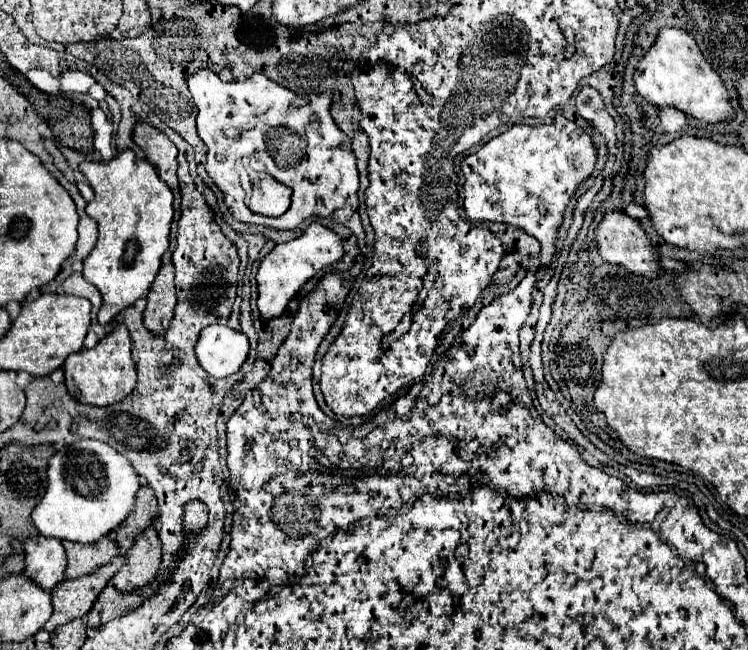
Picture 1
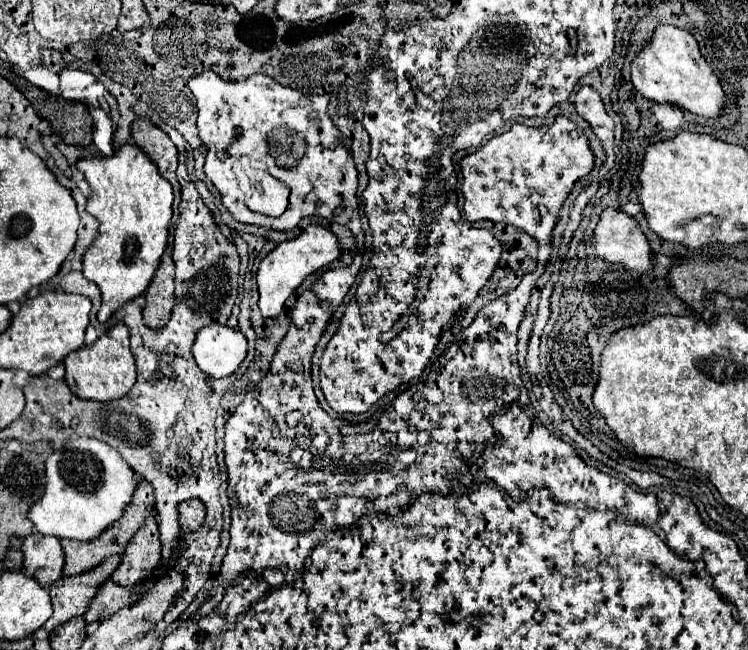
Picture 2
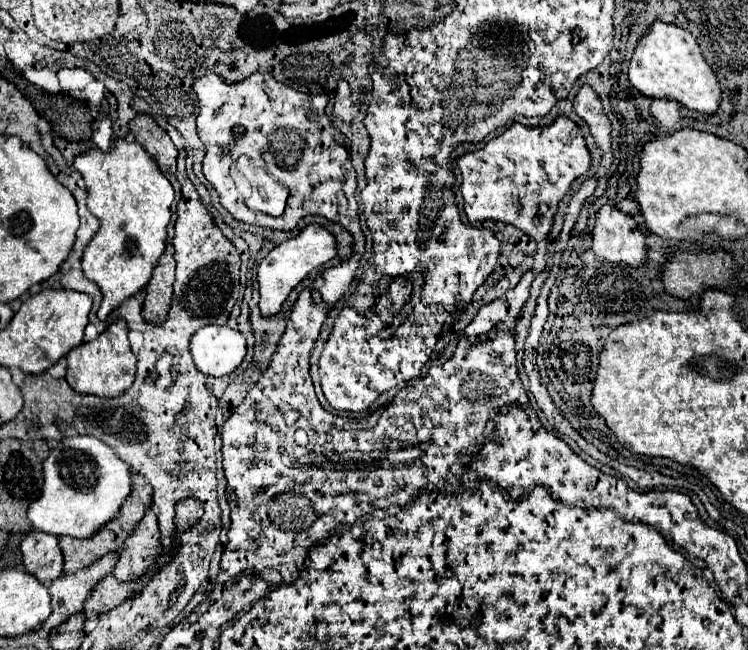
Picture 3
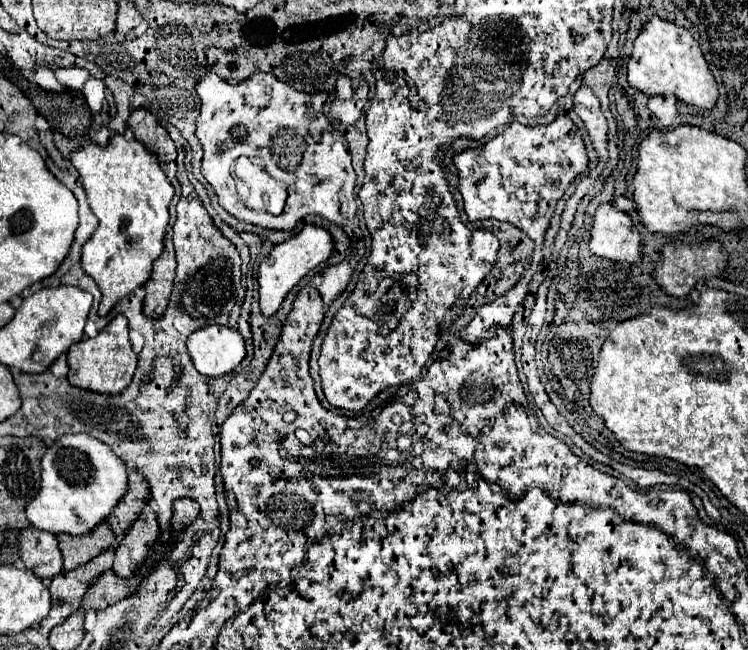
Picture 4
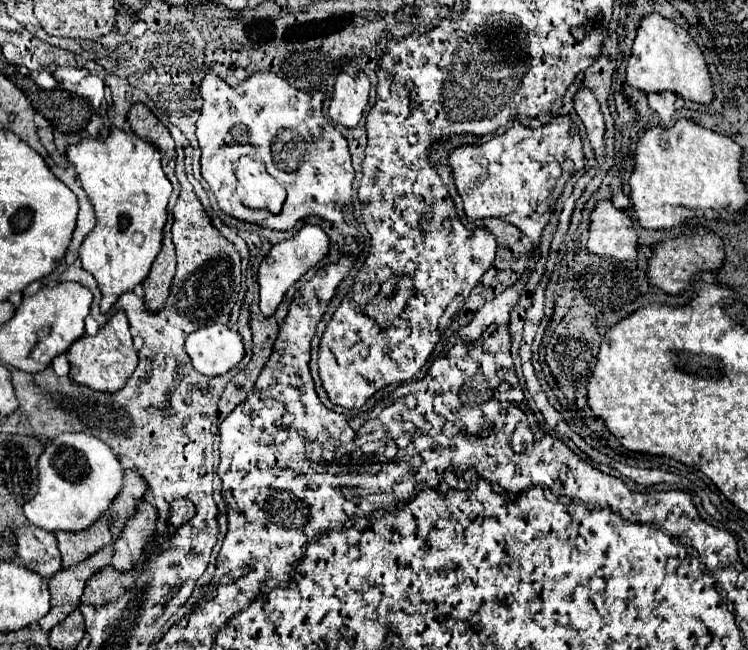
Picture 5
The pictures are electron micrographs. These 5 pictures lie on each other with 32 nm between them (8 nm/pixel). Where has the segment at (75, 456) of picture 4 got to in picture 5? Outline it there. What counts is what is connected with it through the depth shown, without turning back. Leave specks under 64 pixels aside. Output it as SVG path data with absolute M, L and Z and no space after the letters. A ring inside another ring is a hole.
M66 432L50 440L38 460L38 494L24 504L30 524L54 530L84 530L108 510L110 502L122 488L122 466L116 454L92 434Z

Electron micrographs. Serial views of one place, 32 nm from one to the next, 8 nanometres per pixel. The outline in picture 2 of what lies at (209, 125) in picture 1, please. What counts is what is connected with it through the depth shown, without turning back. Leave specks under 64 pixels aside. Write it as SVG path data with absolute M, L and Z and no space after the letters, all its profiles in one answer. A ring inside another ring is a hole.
M206 70L200 76L194 76L188 82L188 86L196 96L196 104L198 104L198 134L208 148L204 172L208 180L218 188L222 196L222 204L238 222L286 232L292 230L292 222L300 222L302 216L324 216L328 220L334 218L335 222L345 225L354 232L357 249L361 253L364 252L365 234L361 227L356 199L358 172L354 168L354 162L350 160L350 152L340 142L340 130L326 114L328 100L330 100L328 94L322 96L302 94L298 90L278 84L274 78L266 74L252 74L242 82L224 82L218 74L210 70ZM254 170L270 172L278 182L282 182L286 188L292 190L290 204L282 216L270 218L266 214L256 214L246 206L246 196L250 194L250 180L246 174Z

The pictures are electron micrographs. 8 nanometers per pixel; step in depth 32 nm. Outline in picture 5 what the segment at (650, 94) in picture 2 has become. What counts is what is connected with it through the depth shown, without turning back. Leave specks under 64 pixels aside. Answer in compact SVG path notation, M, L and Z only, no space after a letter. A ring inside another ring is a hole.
M644 14L640 18L632 54L626 66L626 82L632 88L638 88L646 94L670 90L674 94L680 94L682 98L688 98L700 104L710 104L714 98L712 80L698 44L682 26L674 24L672 20L660 14Z

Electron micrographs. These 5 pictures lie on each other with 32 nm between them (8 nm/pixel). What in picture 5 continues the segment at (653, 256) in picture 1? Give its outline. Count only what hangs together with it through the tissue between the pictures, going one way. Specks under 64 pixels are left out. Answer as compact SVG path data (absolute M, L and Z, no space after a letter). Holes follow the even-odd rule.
M610 200L596 202L590 214L590 238L586 248L616 260L636 260L638 234L630 216L612 206Z

